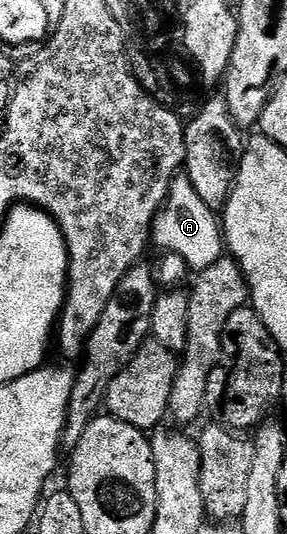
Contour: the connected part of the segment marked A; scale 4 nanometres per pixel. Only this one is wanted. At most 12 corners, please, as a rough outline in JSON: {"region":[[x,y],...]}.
{"region":[[174,177],[153,243],[203,272],[224,256],[215,209]]}

